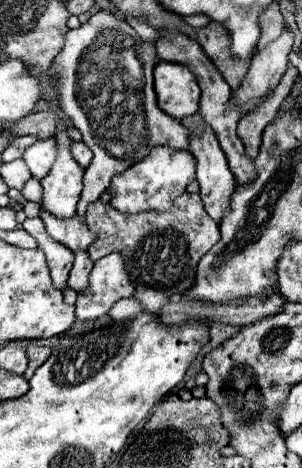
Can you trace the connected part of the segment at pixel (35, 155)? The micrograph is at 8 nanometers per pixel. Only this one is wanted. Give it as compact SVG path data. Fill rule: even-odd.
M49 138L49 140L37 140L33 146L29 146L23 154L23 160L29 166L33 178L41 180L51 170L55 156L57 156L55 140Z

